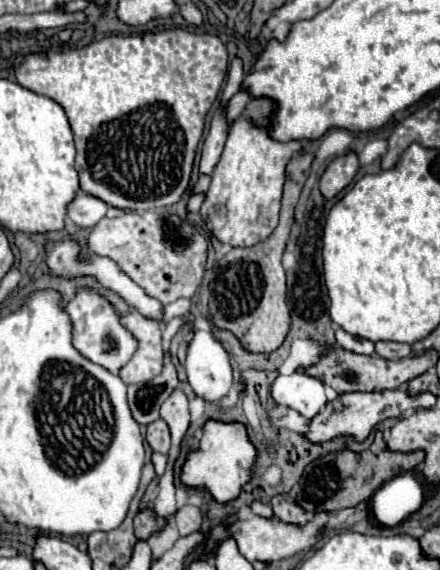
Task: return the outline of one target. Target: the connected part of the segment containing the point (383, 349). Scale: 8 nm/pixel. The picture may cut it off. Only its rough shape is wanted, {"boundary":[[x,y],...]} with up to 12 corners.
{"boundary":[[378,341],[376,353],[384,359],[404,359],[412,345]]}

